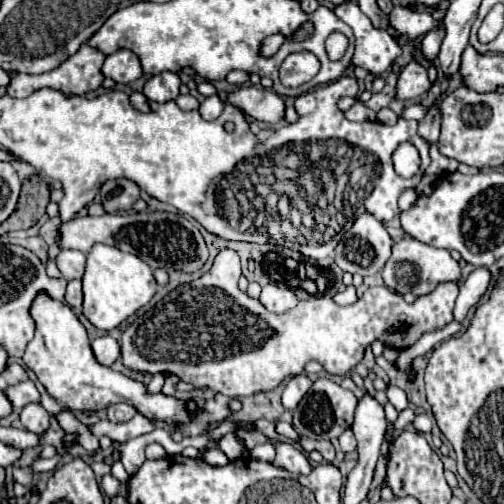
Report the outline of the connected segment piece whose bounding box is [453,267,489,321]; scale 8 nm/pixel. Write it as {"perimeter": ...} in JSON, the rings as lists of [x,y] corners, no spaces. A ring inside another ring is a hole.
{"perimeter":[[[477,267],[475,271],[469,273],[469,277],[461,283],[461,291],[453,309],[453,319],[455,321],[463,321],[467,311],[477,305],[479,297],[487,291],[489,285],[489,271],[485,267]]]}

